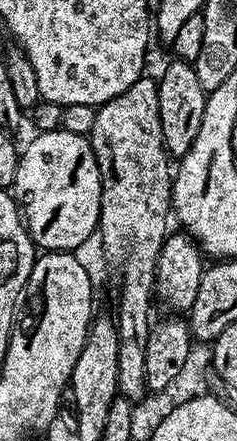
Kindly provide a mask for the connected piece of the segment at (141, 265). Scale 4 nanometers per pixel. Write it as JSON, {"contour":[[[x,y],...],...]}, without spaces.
{"contour":[[[142,75],[123,95],[115,95],[97,109],[95,123],[87,134],[101,176],[101,249],[117,268],[117,334],[119,335],[119,379],[117,392],[140,403],[147,396],[145,368],[147,339],[151,328],[149,308],[155,305],[157,260],[170,232],[173,203],[171,158],[165,151],[163,127],[159,123],[157,81]]]}

